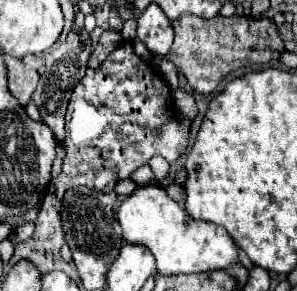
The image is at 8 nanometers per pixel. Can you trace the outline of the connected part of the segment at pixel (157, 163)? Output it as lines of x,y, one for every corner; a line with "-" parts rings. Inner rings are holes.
161,157
151,159
151,161
149,161
149,167
151,167
153,175
155,175
155,181
163,181
163,179
169,175
169,163
163,161

